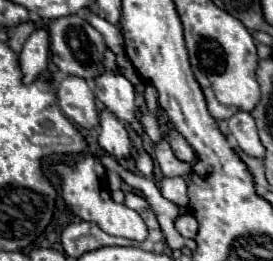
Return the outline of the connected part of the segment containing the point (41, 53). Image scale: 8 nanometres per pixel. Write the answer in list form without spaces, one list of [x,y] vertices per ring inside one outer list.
[[[39,28],[27,38],[19,56],[25,84],[33,82],[37,76],[45,72],[47,58],[49,58],[49,34],[45,28]]]

